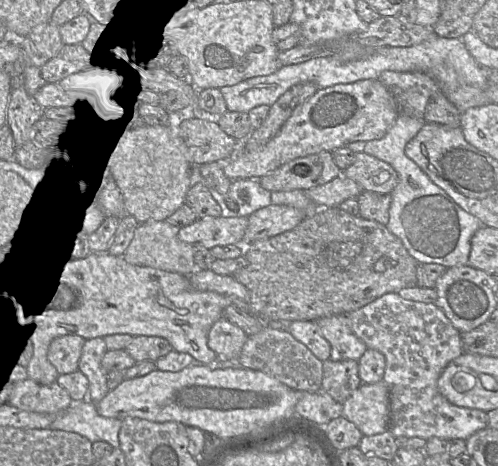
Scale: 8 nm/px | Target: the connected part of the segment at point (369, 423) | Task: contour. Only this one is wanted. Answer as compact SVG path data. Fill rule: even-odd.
M382 381L362 383L343 403L342 416L352 422L363 436L382 434L389 428L389 390Z

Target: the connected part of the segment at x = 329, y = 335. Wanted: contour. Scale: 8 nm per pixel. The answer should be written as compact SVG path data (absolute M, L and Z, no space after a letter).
M332 315L315 321L322 336L330 343L332 361L358 361L368 349L348 324L347 315Z

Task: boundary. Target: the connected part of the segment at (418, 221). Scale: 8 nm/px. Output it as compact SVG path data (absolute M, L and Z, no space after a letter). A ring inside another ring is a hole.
M398 116L394 125L381 139L370 140L365 144L364 152L390 164L398 174L399 182L391 194L389 221L386 227L397 236L409 254L419 264L441 264L446 268L468 264L471 251L471 238L481 227L482 222L474 215L463 210L442 188L437 186L428 175L405 154L406 144L416 136L425 125L425 120Z

